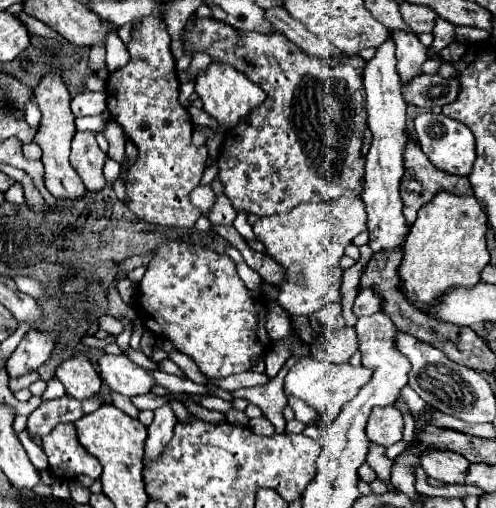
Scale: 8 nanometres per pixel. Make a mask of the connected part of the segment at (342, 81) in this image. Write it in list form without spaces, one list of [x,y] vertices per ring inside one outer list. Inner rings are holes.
[[[200,18],[200,20],[190,20],[186,24],[188,32],[182,34],[182,42],[184,42],[184,50],[196,54],[198,50],[206,50],[212,60],[220,60],[226,62],[230,66],[234,66],[236,70],[244,72],[252,82],[256,82],[264,92],[266,92],[266,100],[264,104],[260,104],[258,108],[254,108],[244,122],[240,122],[236,128],[228,128],[224,134],[224,142],[220,146],[220,154],[218,154],[218,180],[222,180],[224,184],[224,194],[230,198],[232,206],[236,212],[246,212],[246,214],[256,214],[256,216],[272,216],[272,214],[288,214],[294,206],[302,204],[302,202],[332,202],[338,200],[344,192],[354,192],[356,196],[360,196],[364,192],[364,156],[362,156],[362,138],[364,138],[364,130],[366,130],[366,100],[364,100],[364,86],[362,86],[362,70],[364,70],[364,60],[358,56],[346,56],[342,60],[320,60],[320,58],[312,58],[304,52],[300,52],[300,48],[296,48],[296,44],[288,44],[288,40],[284,40],[282,34],[274,32],[274,34],[240,34],[234,28],[230,28],[228,24],[220,24],[212,18]]]

